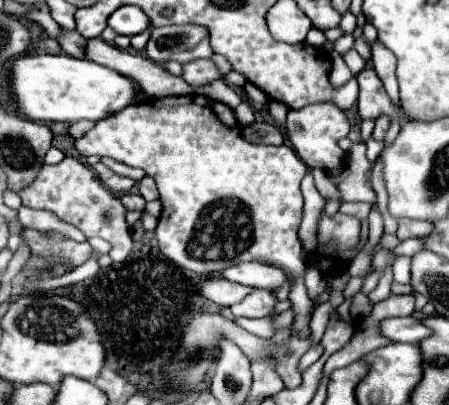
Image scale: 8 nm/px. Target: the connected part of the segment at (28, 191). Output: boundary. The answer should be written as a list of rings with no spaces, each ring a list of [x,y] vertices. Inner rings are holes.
[[[65,157],[57,165],[43,165],[37,179],[29,187],[25,187],[19,195],[25,207],[53,211],[61,221],[75,225],[85,237],[101,237],[109,241],[113,245],[109,255],[113,255],[115,261],[123,261],[129,255],[133,247],[133,239],[125,223],[125,213],[127,213],[125,207],[109,189],[105,189],[97,181],[95,173],[79,159]]]

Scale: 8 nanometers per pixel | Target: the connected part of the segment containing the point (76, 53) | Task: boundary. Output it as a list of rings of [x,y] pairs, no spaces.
[[[65,33],[61,35],[59,39],[59,45],[63,47],[63,51],[71,57],[85,57],[85,45],[87,45],[87,39],[81,37],[79,33]]]

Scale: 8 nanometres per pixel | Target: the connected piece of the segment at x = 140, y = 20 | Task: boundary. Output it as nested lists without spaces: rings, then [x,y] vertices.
[[[133,5],[119,7],[107,21],[107,25],[119,33],[119,35],[139,35],[149,27],[149,17],[145,17],[143,9],[137,9]]]

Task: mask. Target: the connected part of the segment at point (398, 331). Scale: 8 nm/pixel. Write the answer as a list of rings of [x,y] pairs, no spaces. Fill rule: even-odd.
[[[417,317],[385,319],[379,325],[379,333],[391,341],[403,341],[403,343],[417,343],[431,335],[431,331],[425,325],[421,325]]]

